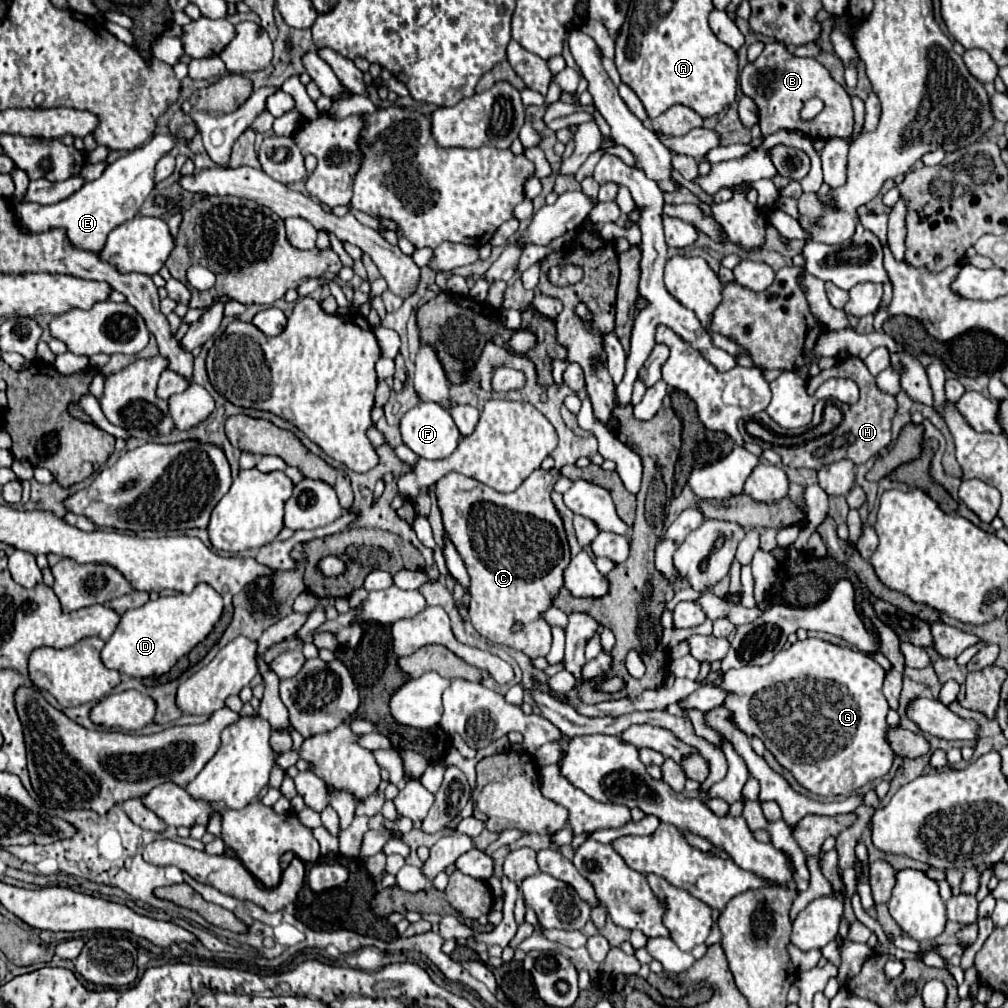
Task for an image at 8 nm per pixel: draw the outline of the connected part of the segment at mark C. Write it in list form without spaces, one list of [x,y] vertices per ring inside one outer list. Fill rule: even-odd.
[[[537,468],[511,494],[501,494],[501,492],[477,482],[475,478],[463,476],[459,472],[449,472],[435,484],[445,534],[453,542],[459,556],[463,558],[465,568],[471,578],[469,616],[471,616],[473,628],[481,636],[491,640],[493,644],[503,644],[513,650],[521,650],[529,658],[549,654],[551,626],[545,620],[541,620],[541,612],[551,606],[553,596],[563,586],[563,570],[567,568],[567,562],[571,558],[563,522],[561,522],[555,506],[551,504],[551,488],[557,482],[557,478],[559,478],[559,470]],[[487,504],[489,504],[489,552],[487,552],[487,522],[485,522]],[[515,620],[523,622],[521,632],[511,632],[511,624]]]

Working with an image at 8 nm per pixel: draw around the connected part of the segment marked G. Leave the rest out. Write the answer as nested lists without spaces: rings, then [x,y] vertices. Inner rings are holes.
[[[807,638],[775,654],[773,662],[765,666],[727,670],[719,684],[719,688],[727,692],[721,706],[729,710],[729,720],[735,728],[749,738],[761,738],[775,760],[789,770],[803,788],[823,798],[851,796],[865,784],[885,776],[893,764],[891,748],[885,742],[889,704],[881,692],[883,676],[885,670],[869,654],[821,638]]]

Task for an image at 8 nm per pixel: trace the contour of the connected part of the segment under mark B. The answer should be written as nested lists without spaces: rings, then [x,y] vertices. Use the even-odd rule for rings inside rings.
[[[769,42],[765,50],[755,62],[747,62],[747,66],[739,74],[741,94],[749,96],[759,108],[759,126],[763,136],[775,130],[801,130],[809,138],[847,138],[853,132],[853,108],[851,98],[843,86],[839,86],[825,66],[821,66],[815,58],[801,58],[787,50],[783,42]],[[809,98],[821,98],[825,108],[815,116],[813,124],[803,124],[799,118],[801,106]]]

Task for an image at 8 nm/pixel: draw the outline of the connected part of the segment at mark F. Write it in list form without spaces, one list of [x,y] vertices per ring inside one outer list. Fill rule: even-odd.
[[[419,402],[401,418],[403,442],[421,458],[439,460],[453,454],[461,434],[447,410],[433,402]]]

